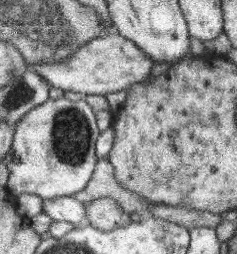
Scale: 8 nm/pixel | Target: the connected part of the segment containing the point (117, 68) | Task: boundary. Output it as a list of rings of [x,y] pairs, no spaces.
[[[116,32],[89,41],[77,53],[61,63],[28,64],[28,69],[41,75],[51,86],[63,91],[81,93],[84,98],[91,95],[107,95],[117,91],[127,92],[129,86],[146,81],[150,75],[161,70],[157,61],[153,61],[145,51],[132,40]]]

